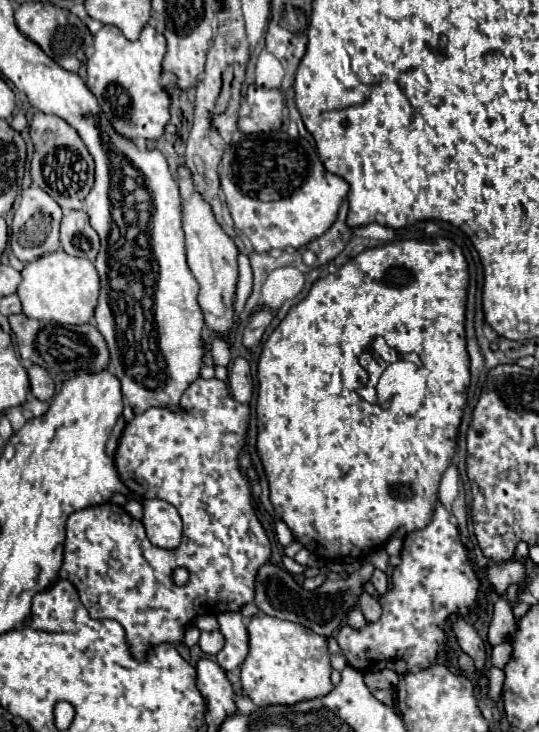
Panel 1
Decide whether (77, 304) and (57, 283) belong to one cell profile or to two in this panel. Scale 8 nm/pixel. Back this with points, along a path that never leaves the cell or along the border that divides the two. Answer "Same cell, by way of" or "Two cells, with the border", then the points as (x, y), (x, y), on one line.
Same cell, by way of (76, 301), (67, 296)

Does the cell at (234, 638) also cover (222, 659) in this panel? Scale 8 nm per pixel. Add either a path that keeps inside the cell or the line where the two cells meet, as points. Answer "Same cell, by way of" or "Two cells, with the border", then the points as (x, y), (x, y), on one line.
Same cell, by way of (242, 651), (224, 664)

